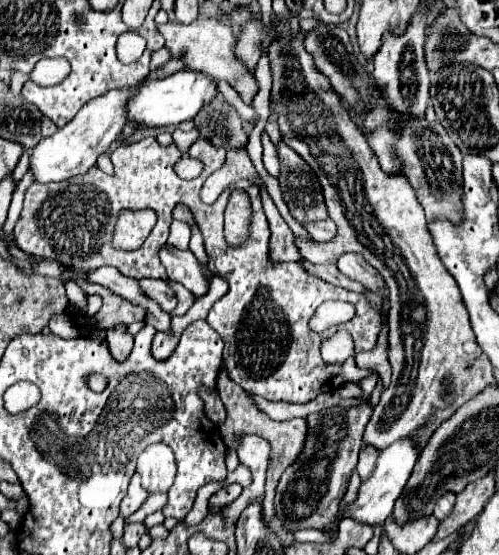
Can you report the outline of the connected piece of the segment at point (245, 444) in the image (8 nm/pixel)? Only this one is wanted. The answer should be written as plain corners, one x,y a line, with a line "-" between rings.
245,434
241,436
239,440
239,448
237,448
237,454
239,454
239,462
249,466
251,474
253,474
253,484
249,488
243,490
243,494
227,504
225,510
229,510
229,518
225,518
227,524
231,524
231,520
235,520
235,516
239,516
245,508
245,502
249,500
263,500
263,486
265,486
265,472
267,472
267,464
269,464
269,452
271,452
271,446
265,438
257,436
257,434

